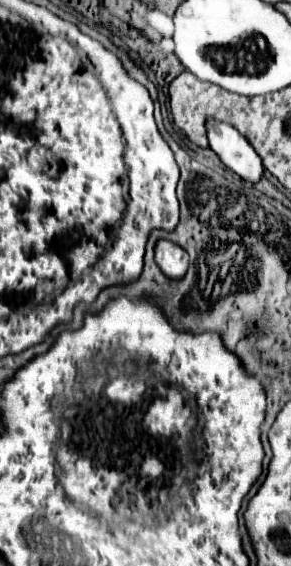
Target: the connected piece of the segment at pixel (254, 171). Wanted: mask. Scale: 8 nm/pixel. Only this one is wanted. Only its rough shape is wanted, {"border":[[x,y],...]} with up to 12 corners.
{"border":[[209,121],[209,147],[249,183],[265,177],[261,157],[237,129]]}

